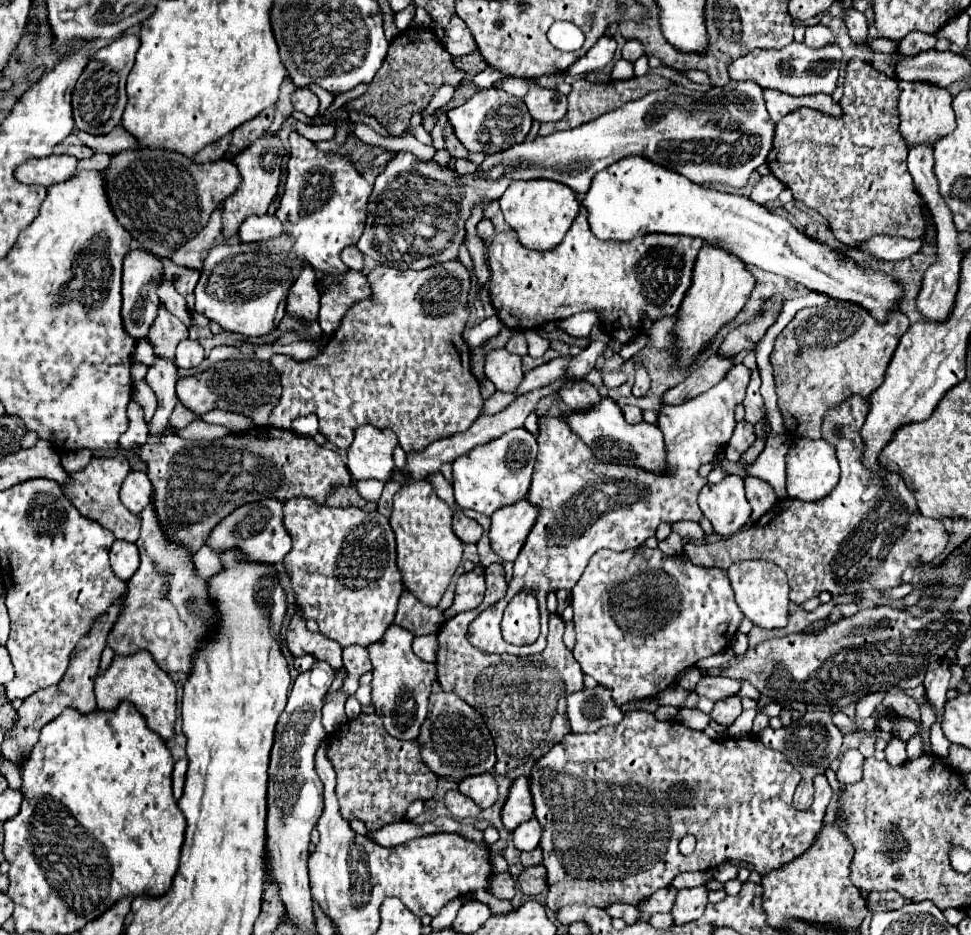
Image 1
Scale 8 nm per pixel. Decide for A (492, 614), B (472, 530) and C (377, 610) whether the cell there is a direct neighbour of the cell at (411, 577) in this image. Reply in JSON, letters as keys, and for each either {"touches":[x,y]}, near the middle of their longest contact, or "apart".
{"A":"apart","B":{"touches":[454,529]},"C":{"touches":[396,553]}}

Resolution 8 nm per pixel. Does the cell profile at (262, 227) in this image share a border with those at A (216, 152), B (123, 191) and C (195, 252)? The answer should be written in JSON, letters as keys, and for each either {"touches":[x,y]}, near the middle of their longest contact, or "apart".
{"A":"apart","B":"apart","C":"apart"}

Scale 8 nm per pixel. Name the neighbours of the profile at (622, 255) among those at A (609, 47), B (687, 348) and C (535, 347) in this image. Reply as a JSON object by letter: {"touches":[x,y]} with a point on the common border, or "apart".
{"A":"apart","B":{"touches":[691,278]},"C":{"touches":[530,329]}}

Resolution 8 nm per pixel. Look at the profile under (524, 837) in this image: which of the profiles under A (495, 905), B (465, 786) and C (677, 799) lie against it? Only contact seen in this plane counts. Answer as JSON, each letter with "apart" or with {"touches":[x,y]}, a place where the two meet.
{"A":"apart","B":"apart","C":{"touches":[541,829]}}

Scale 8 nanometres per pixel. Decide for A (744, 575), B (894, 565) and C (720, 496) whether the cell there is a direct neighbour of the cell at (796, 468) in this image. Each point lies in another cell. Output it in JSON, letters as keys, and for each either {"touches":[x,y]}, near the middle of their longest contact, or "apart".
{"A":"apart","B":{"touches":[838,477]},"C":"apart"}

